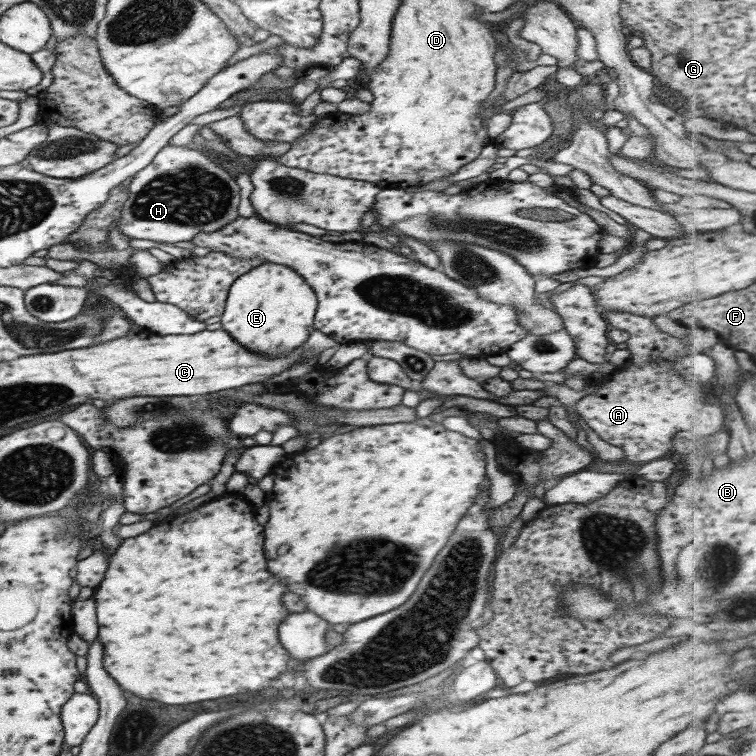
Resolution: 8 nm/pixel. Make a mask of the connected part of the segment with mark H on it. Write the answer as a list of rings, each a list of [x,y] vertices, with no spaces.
[[[166,143],[145,168],[131,177],[118,231],[129,239],[165,244],[189,242],[195,233],[213,232],[233,222],[238,202],[239,187],[234,177],[212,156],[187,145]]]

